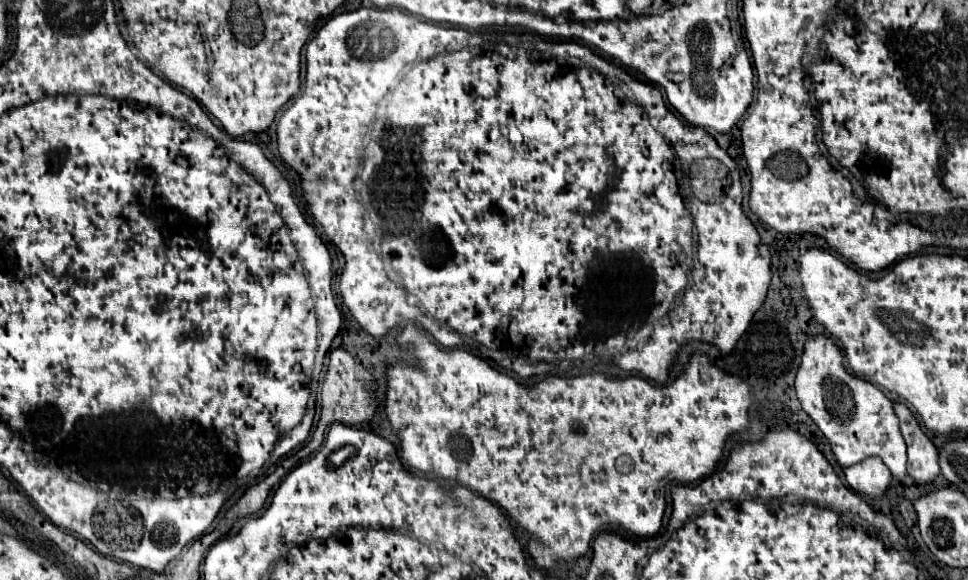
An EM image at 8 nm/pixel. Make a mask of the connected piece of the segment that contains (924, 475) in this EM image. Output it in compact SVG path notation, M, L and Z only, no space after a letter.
M892 402L892 406L900 420L904 442L908 446L908 474L916 480L916 484L924 486L940 474L938 450L920 428L916 416L902 402Z

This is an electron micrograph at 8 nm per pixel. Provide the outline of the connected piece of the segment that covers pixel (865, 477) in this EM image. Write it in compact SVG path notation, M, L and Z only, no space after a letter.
M880 458L862 460L860 464L844 468L844 476L854 492L868 494L872 498L880 498L892 478L892 474Z

